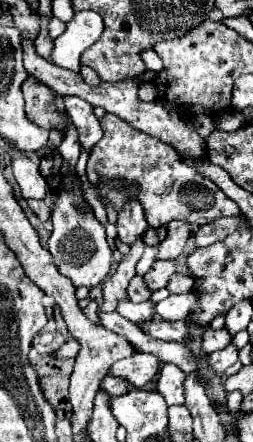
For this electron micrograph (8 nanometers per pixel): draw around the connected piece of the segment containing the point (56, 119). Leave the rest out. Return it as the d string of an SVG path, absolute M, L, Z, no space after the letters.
M28 77L24 81L24 99L26 99L26 113L28 119L36 121L36 125L46 129L60 129L64 133L64 117L56 111L52 99L54 91L42 85L38 79Z

